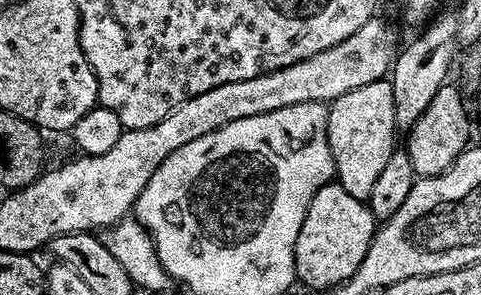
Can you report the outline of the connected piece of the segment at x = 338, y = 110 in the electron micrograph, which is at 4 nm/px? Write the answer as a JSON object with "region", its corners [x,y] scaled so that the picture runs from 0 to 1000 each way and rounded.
{"region":[[[794,268],[780,281],[763,281],[763,295],[738,295],[738,308],[721,308],[721,322],[705,322],[705,336],[682,346],[680,485],[692,529],[692,580],[699,624],[730,661],[730,675],[765,685],[771,634],[780,634],[780,607],[788,607],[788,580],[805,566],[805,539],[813,539],[821,481],[817,461],[830,451],[821,417],[821,322],[815,271]]]}

